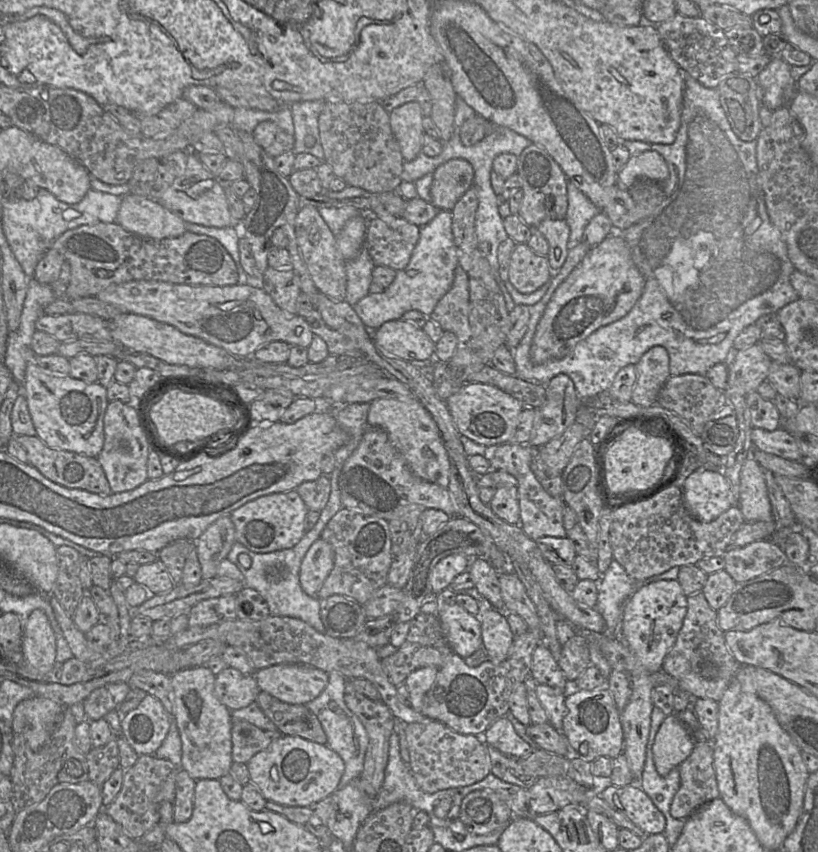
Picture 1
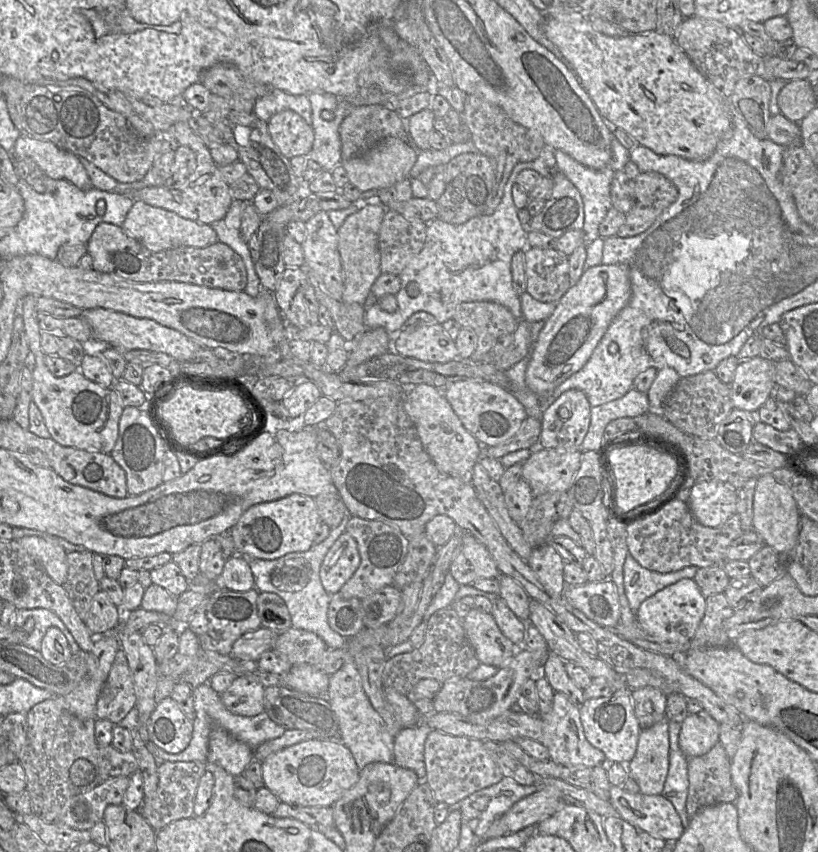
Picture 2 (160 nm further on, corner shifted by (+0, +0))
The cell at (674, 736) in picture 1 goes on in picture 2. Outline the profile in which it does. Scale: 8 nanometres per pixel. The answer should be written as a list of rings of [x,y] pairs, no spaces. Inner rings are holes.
[[[706,711],[689,713],[680,723],[679,747],[689,759],[707,753],[719,742],[719,723]]]

